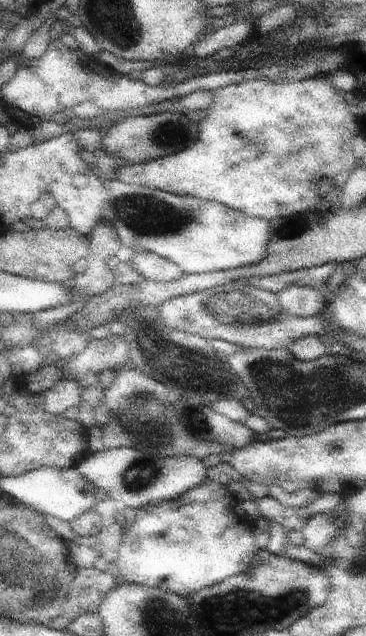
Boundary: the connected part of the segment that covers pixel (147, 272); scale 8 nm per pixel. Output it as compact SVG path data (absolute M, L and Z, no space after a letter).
M136 251L130 261L144 278L156 282L170 282L181 279L185 273L172 261L159 257L156 253Z

